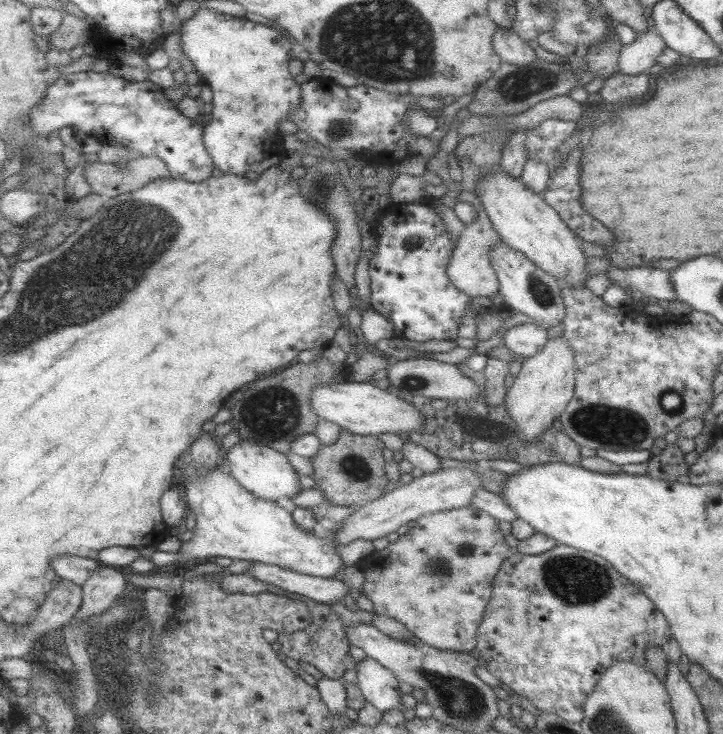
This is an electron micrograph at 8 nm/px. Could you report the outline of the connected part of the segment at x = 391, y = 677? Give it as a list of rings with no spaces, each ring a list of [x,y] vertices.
[[[365,657],[357,664],[357,683],[372,705],[385,711],[401,706],[400,680],[376,658]]]

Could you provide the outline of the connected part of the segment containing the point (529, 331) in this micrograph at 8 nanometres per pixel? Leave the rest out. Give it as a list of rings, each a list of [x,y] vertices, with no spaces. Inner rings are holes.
[[[537,323],[515,325],[504,335],[505,346],[524,359],[535,356],[549,342],[547,328]]]

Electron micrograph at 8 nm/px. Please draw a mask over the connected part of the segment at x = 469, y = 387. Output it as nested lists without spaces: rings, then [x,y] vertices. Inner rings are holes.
[[[409,357],[400,361],[392,361],[387,368],[387,376],[395,390],[399,390],[402,398],[412,399],[415,396],[429,399],[469,400],[480,393],[478,383],[459,370],[455,364],[426,359],[425,357]]]

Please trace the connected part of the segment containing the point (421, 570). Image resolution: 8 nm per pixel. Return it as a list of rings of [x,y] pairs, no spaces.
[[[473,505],[445,510],[445,512],[423,516],[418,520],[418,526],[410,528],[410,531],[407,534],[400,536],[396,541],[389,542],[383,550],[377,550],[370,556],[368,555],[364,559],[361,559],[359,561],[361,570],[367,575],[367,580],[362,586],[362,592],[366,598],[373,602],[373,610],[379,616],[394,618],[402,624],[405,624],[407,629],[410,632],[413,632],[417,639],[427,643],[429,646],[434,646],[441,650],[453,650],[459,652],[475,650],[478,646],[479,626],[484,622],[483,618],[486,617],[487,607],[490,604],[490,600],[494,597],[494,580],[497,578],[498,572],[502,569],[506,558],[509,558],[511,555],[513,555],[513,552],[511,552],[511,547],[507,544],[506,534],[502,531],[502,527],[499,526],[499,520],[494,518],[493,515]]]

